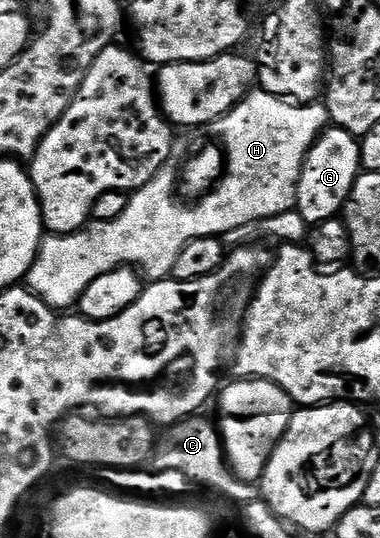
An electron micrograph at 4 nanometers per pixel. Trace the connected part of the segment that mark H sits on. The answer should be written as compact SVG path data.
M261 89L250 91L224 118L212 124L213 130L222 134L220 143L224 148L224 174L214 190L197 201L183 201L180 198L179 172L173 171L170 165L160 168L152 181L127 198L124 213L120 213L120 217L91 221L82 230L67 235L47 234L38 246L36 261L26 274L25 286L48 306L70 309L77 304L84 289L96 281L96 277L104 277L104 273L112 273L112 269L117 267L135 268L150 281L171 278L176 257L180 257L180 249L184 249L188 241L196 237L223 237L240 226L251 226L263 219L295 210L296 189L302 166L312 145L329 123L330 115L325 102L295 102Z

